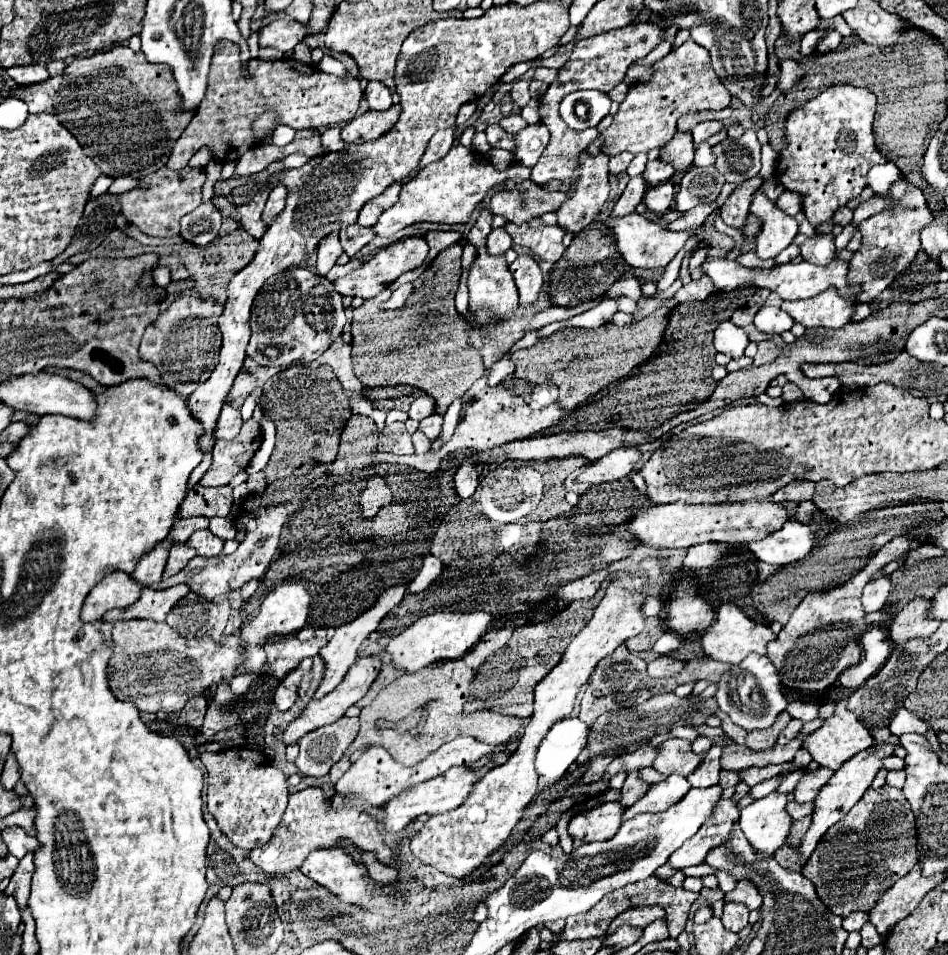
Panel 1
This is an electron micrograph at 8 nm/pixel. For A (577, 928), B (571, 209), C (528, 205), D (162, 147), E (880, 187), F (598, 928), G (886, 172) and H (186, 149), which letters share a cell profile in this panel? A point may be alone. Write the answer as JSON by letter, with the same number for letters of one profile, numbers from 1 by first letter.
{"A":1,"B":2,"C":3,"D":4,"E":5,"F":1,"G":5,"H":6}

